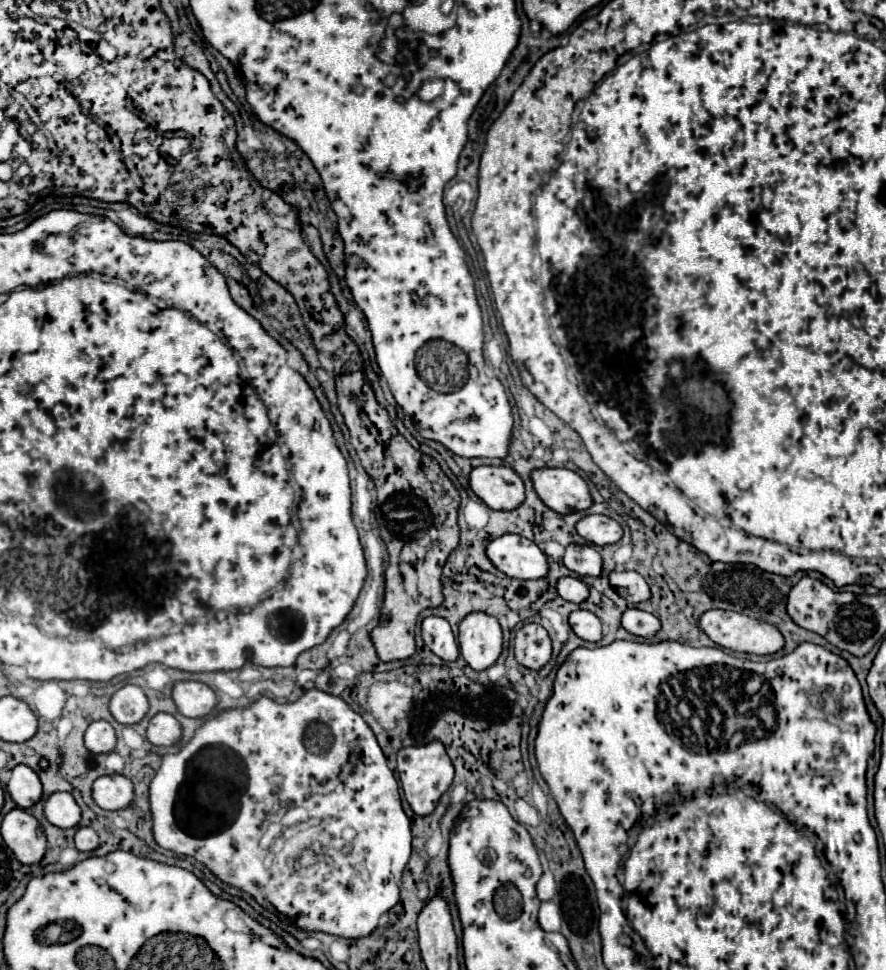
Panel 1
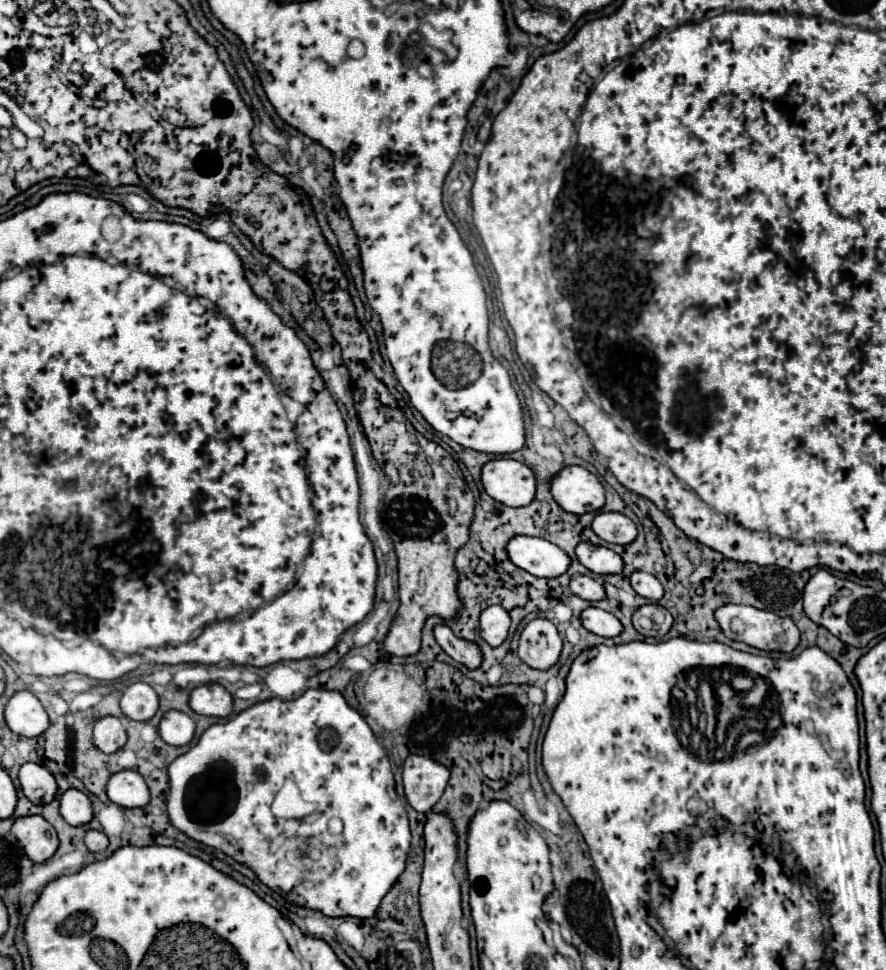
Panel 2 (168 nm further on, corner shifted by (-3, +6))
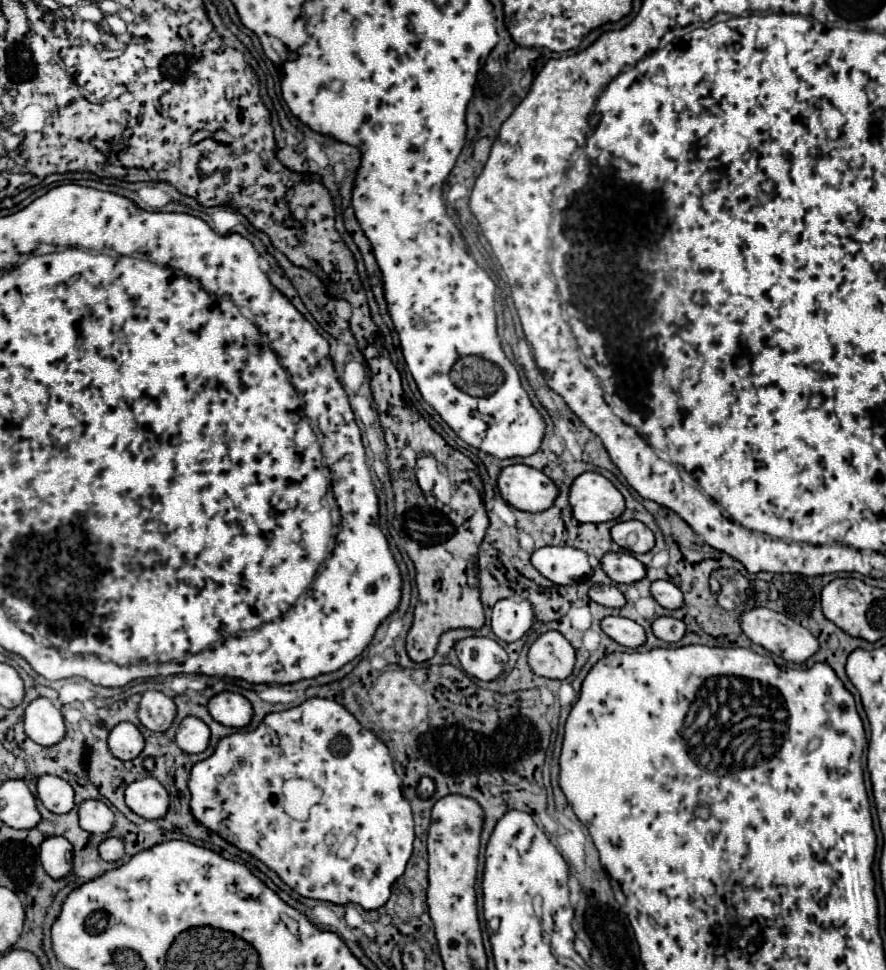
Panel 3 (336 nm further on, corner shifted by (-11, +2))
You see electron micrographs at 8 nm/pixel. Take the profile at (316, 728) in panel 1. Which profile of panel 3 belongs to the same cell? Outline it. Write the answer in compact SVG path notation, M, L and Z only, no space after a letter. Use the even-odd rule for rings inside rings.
M309 698L295 708L267 714L253 732L235 732L221 738L215 752L207 760L197 762L191 770L189 806L193 818L201 826L261 860L299 896L339 906L359 904L363 910L377 910L389 900L391 886L405 872L413 852L413 813L402 794L401 784L387 746L373 732L363 728L343 704L327 698ZM291 776L303 776L323 792L323 800L311 808L311 820L291 820L281 808L281 788ZM327 834L335 834L337 838L333 848L325 844ZM351 834L357 838L357 846L347 858L339 858L339 846Z

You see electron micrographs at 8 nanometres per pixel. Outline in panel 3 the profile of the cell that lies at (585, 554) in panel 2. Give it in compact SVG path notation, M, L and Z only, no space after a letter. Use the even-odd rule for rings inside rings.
M631 552L605 554L601 558L601 568L613 582L633 584L633 582L645 578L645 566Z

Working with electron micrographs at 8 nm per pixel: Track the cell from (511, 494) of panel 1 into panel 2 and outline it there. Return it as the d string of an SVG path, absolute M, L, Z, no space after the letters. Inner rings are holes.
M497 458L483 466L483 488L485 492L505 506L527 506L535 498L535 476L517 460Z

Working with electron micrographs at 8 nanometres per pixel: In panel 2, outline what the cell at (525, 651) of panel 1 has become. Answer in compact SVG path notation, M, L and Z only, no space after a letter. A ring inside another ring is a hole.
M535 618L519 638L519 658L531 668L549 670L557 664L561 646L563 642L557 628L545 618Z

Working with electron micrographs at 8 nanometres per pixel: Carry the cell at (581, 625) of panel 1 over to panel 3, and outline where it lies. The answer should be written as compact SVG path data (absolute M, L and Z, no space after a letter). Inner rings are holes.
M607 616L601 620L601 630L609 638L613 638L615 642L619 642L621 646L627 646L627 648L639 648L645 642L643 628L629 618Z

